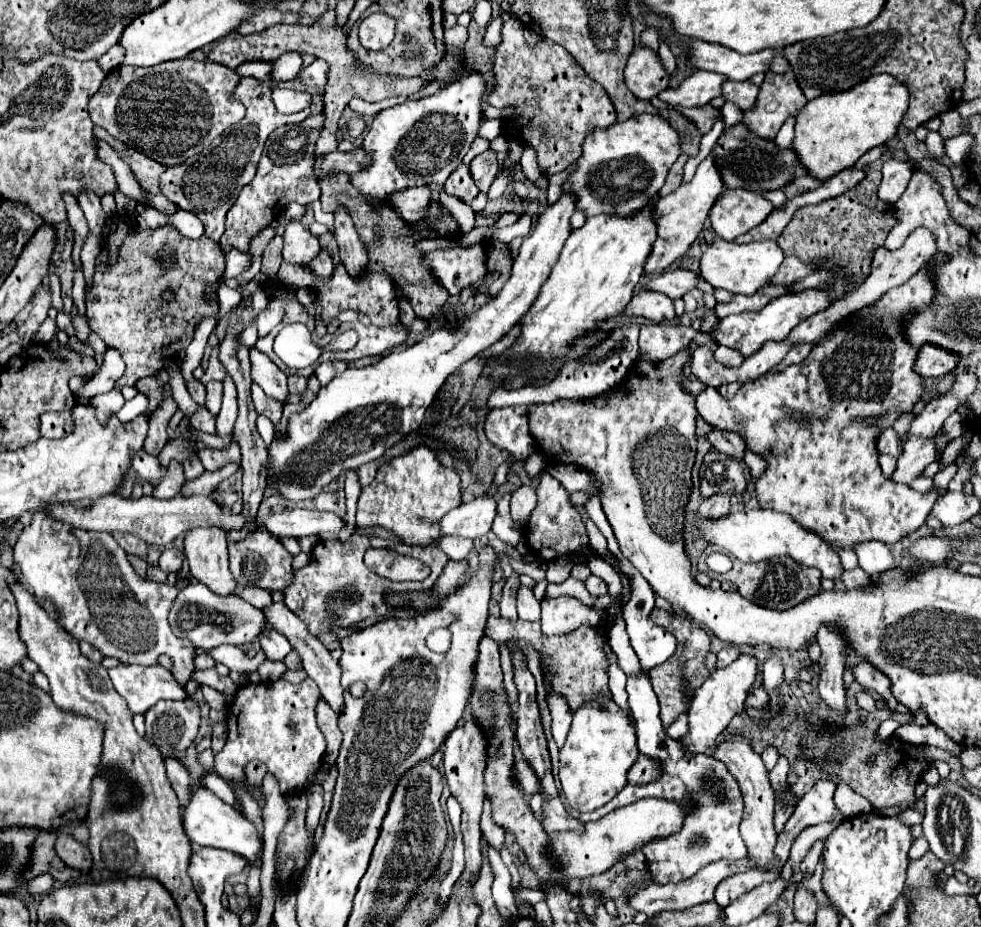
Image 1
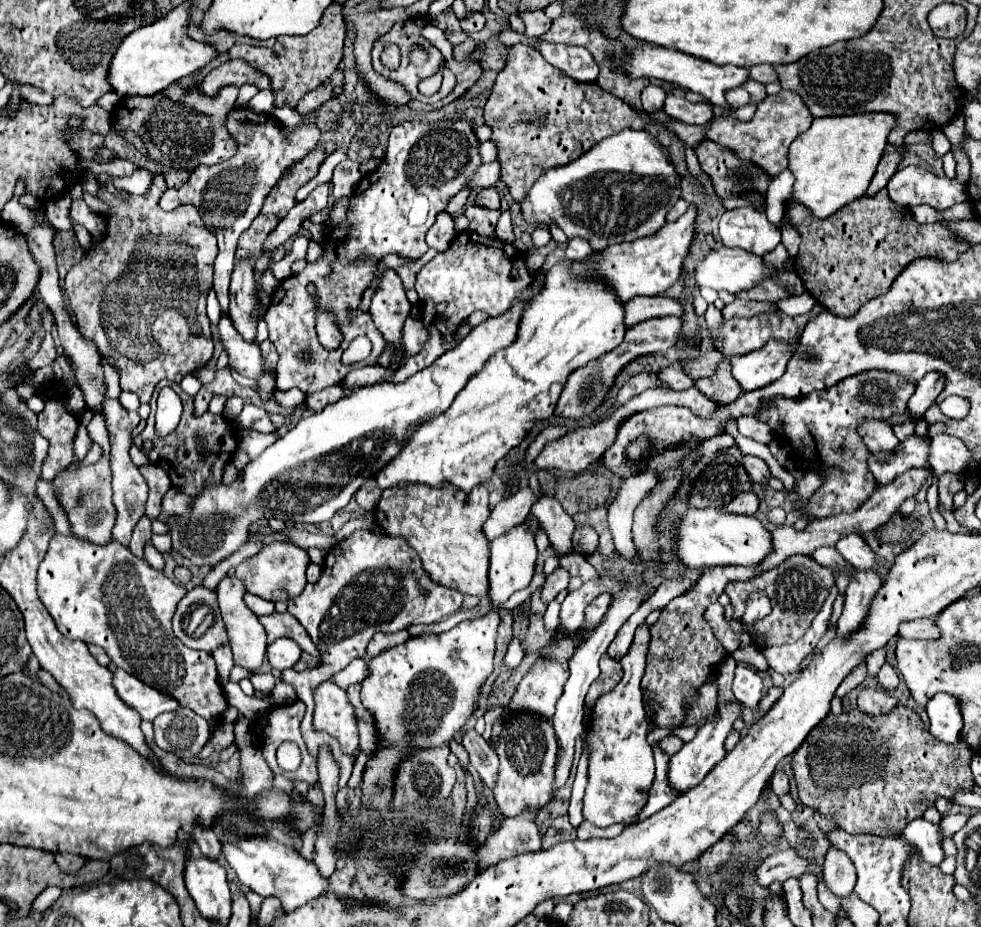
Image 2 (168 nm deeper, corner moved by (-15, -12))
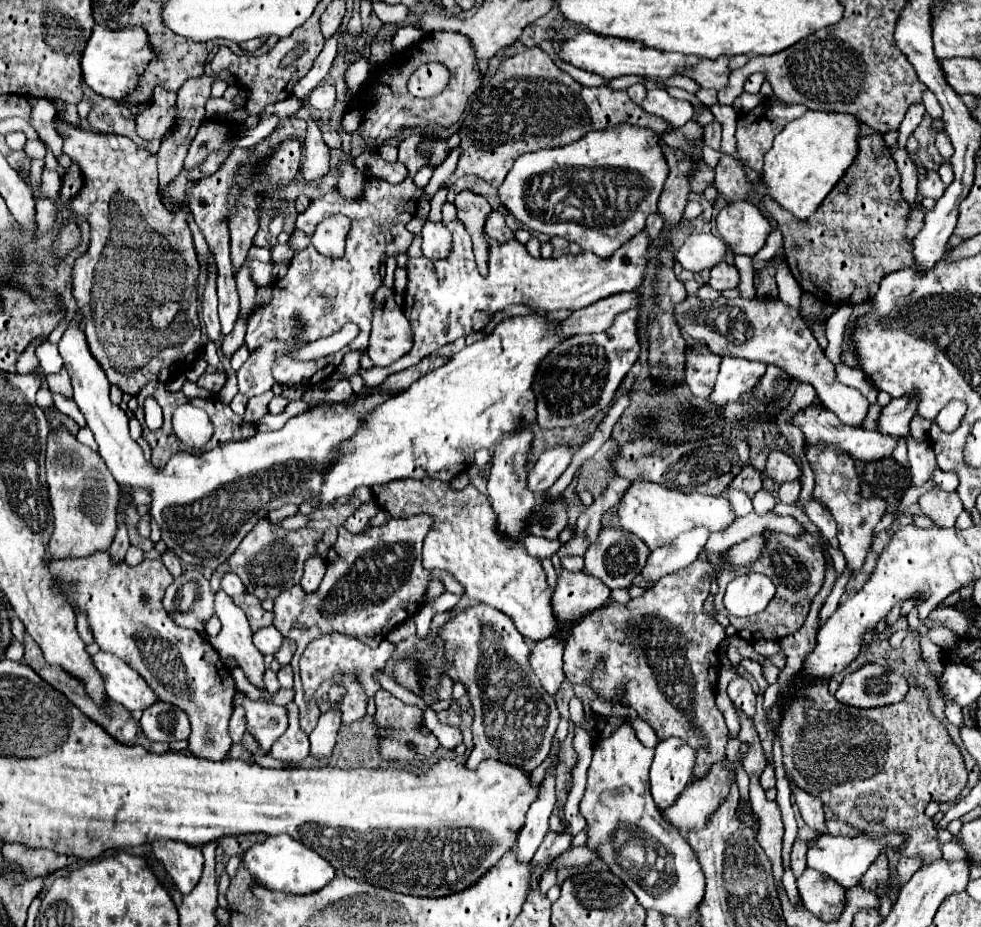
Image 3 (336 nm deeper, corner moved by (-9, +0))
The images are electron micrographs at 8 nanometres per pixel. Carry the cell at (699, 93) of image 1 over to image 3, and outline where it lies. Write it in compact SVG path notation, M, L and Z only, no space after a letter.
M654 88L648 90L644 102L640 104L646 112L662 116L664 120L668 120L674 128L684 126L688 120L692 120L694 116L694 106L688 100L676 100L672 98L666 88Z

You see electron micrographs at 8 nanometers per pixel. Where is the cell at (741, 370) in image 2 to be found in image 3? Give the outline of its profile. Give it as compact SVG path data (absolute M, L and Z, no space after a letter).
M732 356L722 358L716 388L710 394L708 402L712 404L712 408L722 408L724 404L738 400L742 394L746 394L750 388L758 384L766 368L768 368L766 364L758 364L752 360L742 360Z

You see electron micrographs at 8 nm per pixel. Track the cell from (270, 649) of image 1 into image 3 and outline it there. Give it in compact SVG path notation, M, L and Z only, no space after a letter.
M266 626L254 634L254 646L262 654L276 654L278 648L282 646L282 640L284 640L284 636L274 626Z

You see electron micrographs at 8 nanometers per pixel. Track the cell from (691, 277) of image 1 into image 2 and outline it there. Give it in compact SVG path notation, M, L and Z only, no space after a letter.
M652 296L652 298L632 298L624 304L624 324L626 328L660 316L682 316L680 302L668 296Z

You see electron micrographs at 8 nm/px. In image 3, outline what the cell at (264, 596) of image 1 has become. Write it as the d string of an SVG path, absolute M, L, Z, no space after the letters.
M228 572L224 578L222 578L222 590L228 594L228 596L238 596L238 594L246 594L246 586L242 584L242 580Z

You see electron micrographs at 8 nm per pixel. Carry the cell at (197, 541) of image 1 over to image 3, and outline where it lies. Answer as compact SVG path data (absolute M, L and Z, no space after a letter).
M222 588L216 592L216 616L222 622L222 630L216 638L210 638L210 644L222 658L234 658L252 684L264 688L262 674L266 668L262 654L252 644L252 630L246 614Z

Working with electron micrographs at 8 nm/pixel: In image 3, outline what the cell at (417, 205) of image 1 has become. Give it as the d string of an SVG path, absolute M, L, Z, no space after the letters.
M426 222L422 228L422 252L430 260L446 258L452 246L452 236L442 222Z

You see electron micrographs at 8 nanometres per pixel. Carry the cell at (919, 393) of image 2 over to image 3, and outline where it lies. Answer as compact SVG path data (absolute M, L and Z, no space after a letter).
M914 396L892 398L892 402L882 408L882 416L878 422L880 432L892 436L908 436L910 422L918 414L916 410L918 410L918 400L914 400Z

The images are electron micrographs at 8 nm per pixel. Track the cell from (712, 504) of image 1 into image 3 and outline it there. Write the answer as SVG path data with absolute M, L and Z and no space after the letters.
M746 466L746 468L742 468L742 472L730 482L730 488L742 490L742 492L746 492L746 494L752 498L752 496L762 488L762 474L760 474L756 468Z

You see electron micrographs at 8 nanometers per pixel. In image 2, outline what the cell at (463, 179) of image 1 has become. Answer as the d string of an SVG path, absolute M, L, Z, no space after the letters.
M474 204L466 208L466 218L470 220L470 228L472 232L486 236L486 238L496 238L496 222L500 218L500 210L496 212L488 212L488 208L476 208Z

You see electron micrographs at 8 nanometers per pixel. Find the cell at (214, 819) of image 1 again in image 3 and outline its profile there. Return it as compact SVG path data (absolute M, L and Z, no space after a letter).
M278 834L278 836L268 836L264 842L254 844L254 848L248 848L242 856L240 862L244 868L250 872L250 876L262 884L264 888L276 890L276 892L288 892L288 894L308 894L316 892L322 886L326 886L334 878L334 868L322 860L316 852L306 848L304 844L298 844L298 840Z

